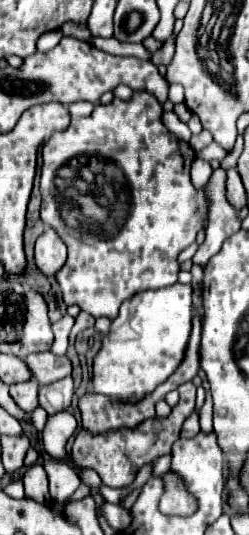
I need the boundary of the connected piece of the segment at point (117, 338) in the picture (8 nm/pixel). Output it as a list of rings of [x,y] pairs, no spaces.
[[[172,284],[158,290],[138,292],[126,300],[110,334],[104,338],[100,352],[94,358],[94,388],[96,394],[106,394],[120,400],[138,400],[162,384],[182,362],[192,328],[192,286]]]

